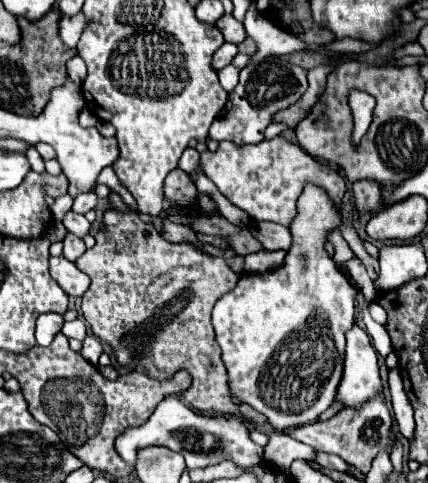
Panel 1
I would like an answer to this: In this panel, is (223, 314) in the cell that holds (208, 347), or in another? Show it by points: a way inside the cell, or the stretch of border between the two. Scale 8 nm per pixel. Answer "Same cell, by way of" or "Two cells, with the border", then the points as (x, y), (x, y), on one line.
Two cells, with the border (231, 395), (229, 376), (221, 359), (221, 348), (218, 342), (216, 342), (211, 317), (216, 302), (224, 294), (231, 292), (236, 287), (241, 275)

